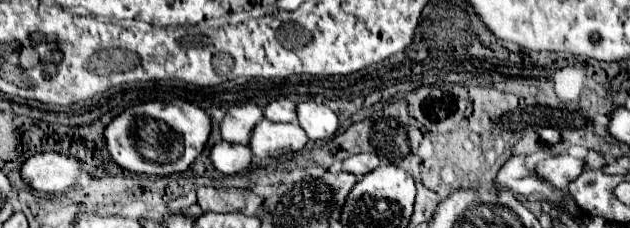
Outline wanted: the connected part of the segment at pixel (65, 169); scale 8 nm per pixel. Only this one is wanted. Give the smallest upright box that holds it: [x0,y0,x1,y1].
[21,153,81,193]

